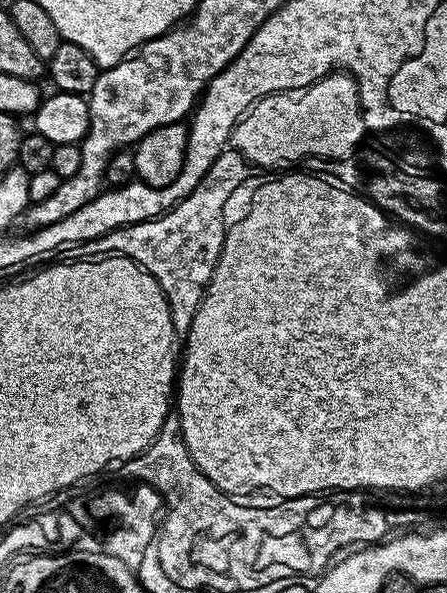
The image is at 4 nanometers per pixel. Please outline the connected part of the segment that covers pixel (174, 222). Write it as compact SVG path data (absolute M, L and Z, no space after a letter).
M226 150L211 162L211 170L191 190L189 196L185 196L180 202L174 204L169 211L154 220L144 220L138 224L128 224L126 228L117 228L106 236L100 236L88 241L87 248L93 254L108 254L110 256L125 256L129 260L135 260L145 271L150 272L156 278L157 284L165 292L169 299L169 309L173 311L173 331L177 334L184 334L189 331L191 322L195 318L197 308L205 297L205 288L209 285L211 274L217 265L219 258L218 245L221 243L221 219L227 214L225 203L236 194L241 188L241 183L249 176L251 165L245 157L232 150Z

